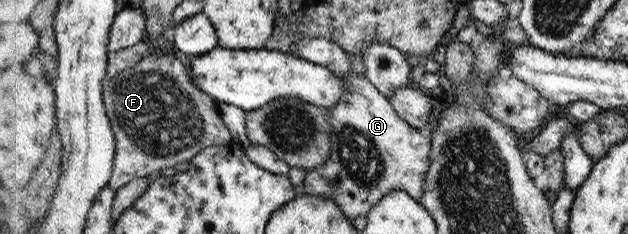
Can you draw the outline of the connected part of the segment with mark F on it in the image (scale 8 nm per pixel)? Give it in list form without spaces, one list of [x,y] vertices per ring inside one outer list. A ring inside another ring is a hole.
[[[174,55],[144,57],[136,66],[112,78],[105,88],[108,113],[118,141],[114,176],[109,187],[118,193],[142,177],[149,177],[168,167],[175,168],[179,163],[192,162],[199,153],[211,146],[234,144],[233,132],[226,121],[221,119],[214,97],[195,84],[189,67]]]

